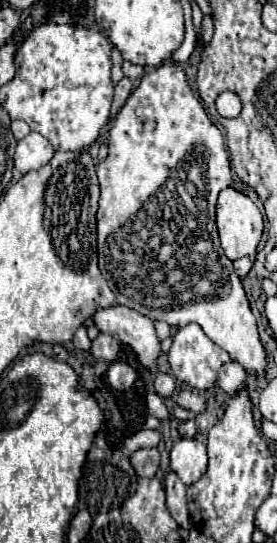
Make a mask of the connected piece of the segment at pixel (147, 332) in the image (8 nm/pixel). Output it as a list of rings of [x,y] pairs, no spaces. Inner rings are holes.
[[[113,305],[109,309],[99,309],[85,325],[95,323],[101,333],[117,335],[123,343],[127,343],[139,357],[141,365],[155,373],[157,371],[157,359],[161,355],[161,341],[155,333],[155,325],[149,317],[125,309],[123,305]]]

